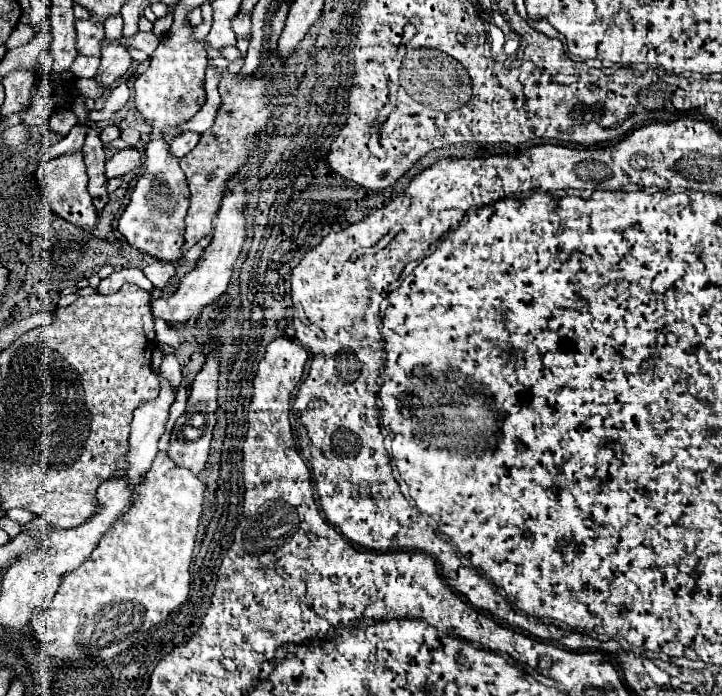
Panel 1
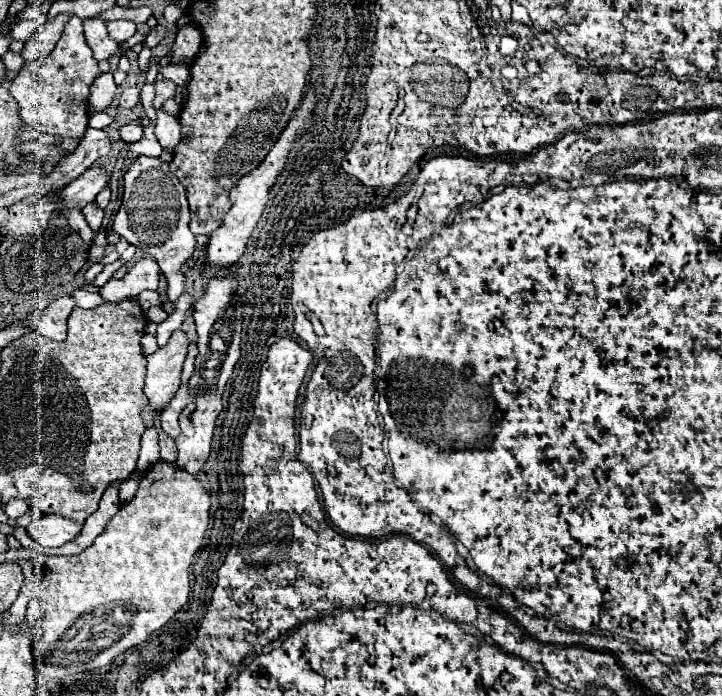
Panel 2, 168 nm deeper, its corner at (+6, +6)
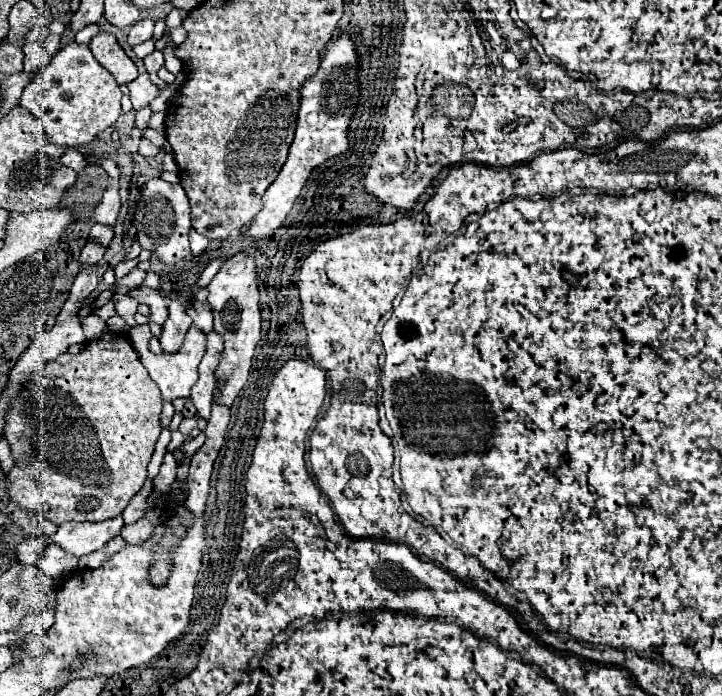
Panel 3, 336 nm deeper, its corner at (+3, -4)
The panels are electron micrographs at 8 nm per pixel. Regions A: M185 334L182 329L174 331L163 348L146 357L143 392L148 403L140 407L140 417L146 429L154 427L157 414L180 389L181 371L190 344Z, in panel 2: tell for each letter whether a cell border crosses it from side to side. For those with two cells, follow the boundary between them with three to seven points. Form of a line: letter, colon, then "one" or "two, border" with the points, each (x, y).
A: one

